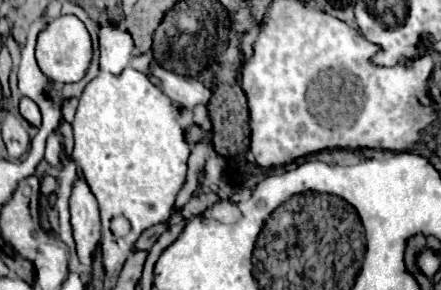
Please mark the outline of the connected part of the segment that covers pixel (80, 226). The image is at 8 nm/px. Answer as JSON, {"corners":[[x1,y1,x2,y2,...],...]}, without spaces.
{"corners":[[82,179,72,189,70,217,78,259,80,263,92,263,92,255,100,243,100,215,98,203]]}

